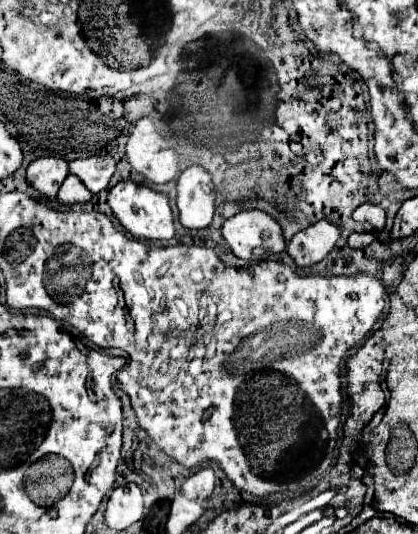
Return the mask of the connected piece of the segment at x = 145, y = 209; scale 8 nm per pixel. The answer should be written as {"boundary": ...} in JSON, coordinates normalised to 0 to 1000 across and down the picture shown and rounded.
{"boundary":[[[287,339],[258,358],[258,384],[287,421],[325,448],[388,451],[416,444],[416,406],[402,384],[402,369],[392,361],[373,361],[354,350],[335,350],[321,339]]]}

